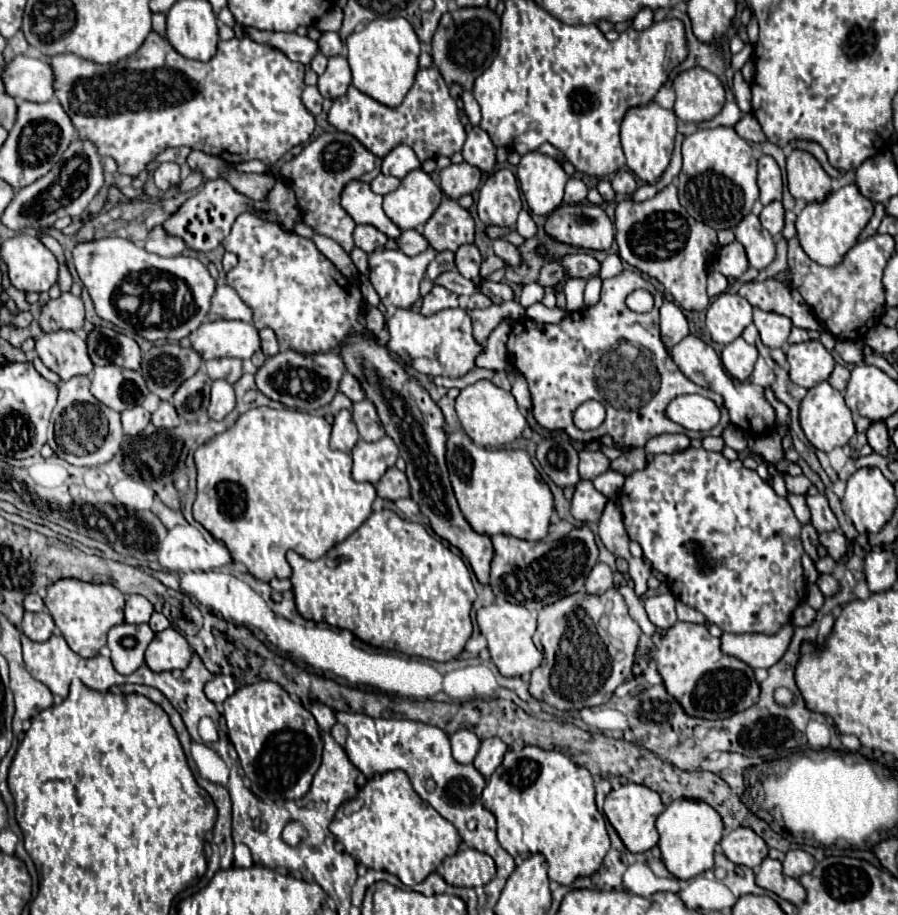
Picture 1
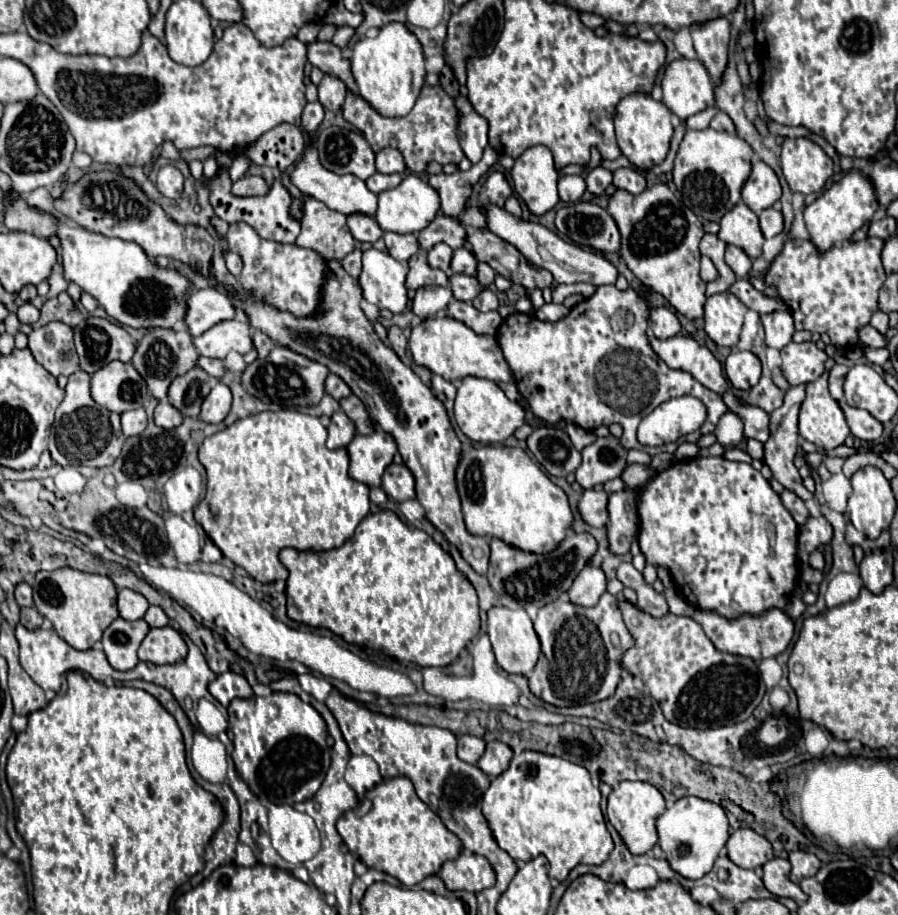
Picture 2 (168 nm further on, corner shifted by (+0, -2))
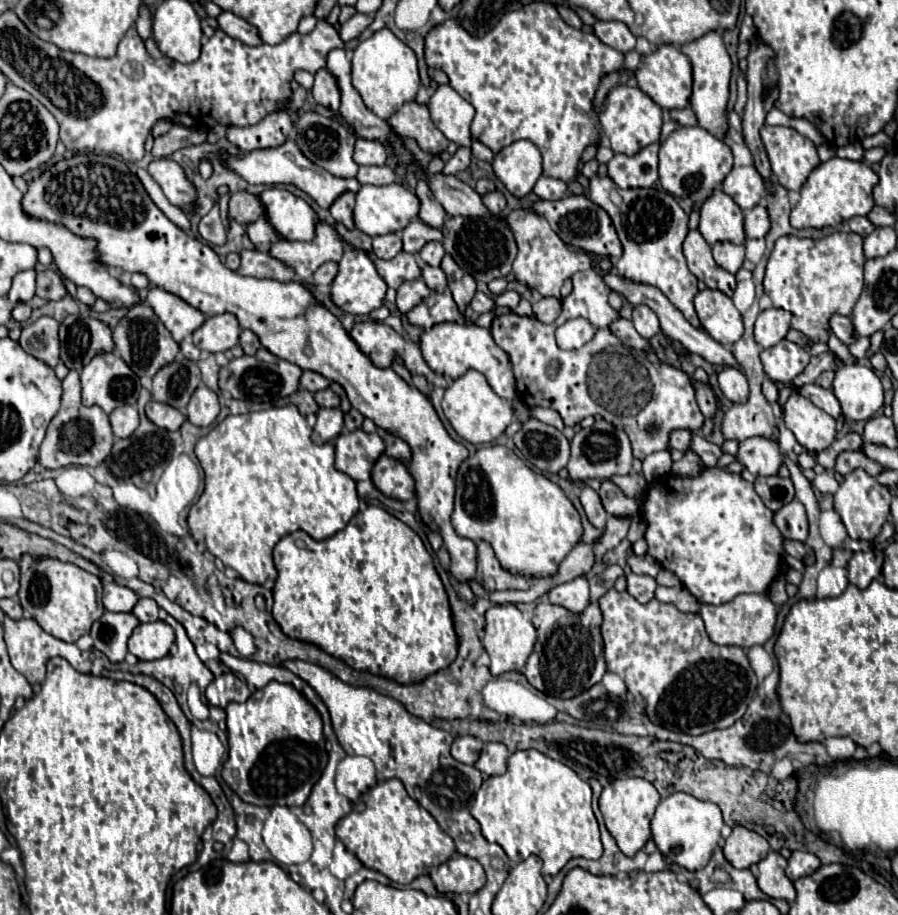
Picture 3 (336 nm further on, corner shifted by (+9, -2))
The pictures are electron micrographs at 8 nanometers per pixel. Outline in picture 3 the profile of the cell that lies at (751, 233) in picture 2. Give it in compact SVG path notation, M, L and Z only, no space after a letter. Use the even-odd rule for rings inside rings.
M716 190L700 208L700 234L712 246L716 242L744 244L744 214L722 190Z

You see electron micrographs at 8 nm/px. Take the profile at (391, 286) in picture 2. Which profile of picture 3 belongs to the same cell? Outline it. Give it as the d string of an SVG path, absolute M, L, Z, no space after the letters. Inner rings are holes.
M346 248L338 266L340 266L338 276L332 282L332 300L336 302L336 306L340 306L344 312L350 312L350 314L370 314L372 310L380 308L384 304L388 286L386 286L384 278L376 272L374 262L368 258L368 254L364 250Z

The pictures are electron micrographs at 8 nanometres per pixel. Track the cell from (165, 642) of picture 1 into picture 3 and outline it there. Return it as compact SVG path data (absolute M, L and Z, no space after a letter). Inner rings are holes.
M156 620L136 626L136 632L132 632L128 640L128 650L138 660L158 660L170 652L172 644L174 630L166 622Z

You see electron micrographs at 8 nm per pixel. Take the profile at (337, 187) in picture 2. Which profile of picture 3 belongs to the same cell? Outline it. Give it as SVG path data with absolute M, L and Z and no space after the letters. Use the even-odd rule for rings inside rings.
M296 138L286 140L282 146L278 148L268 148L268 150L254 150L248 154L242 154L242 158L226 158L226 164L238 172L246 182L250 184L292 184L296 188L300 188L302 192L306 192L320 208L330 208L344 192L356 192L360 188L358 180L346 180L346 178L338 178L332 176L330 172L324 172L324 168L312 164L298 148Z

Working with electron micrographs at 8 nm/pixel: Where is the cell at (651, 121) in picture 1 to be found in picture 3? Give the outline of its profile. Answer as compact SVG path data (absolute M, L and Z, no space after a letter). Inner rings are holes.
M618 84L614 86L602 108L600 108L600 124L604 134L610 140L610 148L620 154L634 156L638 150L650 146L660 138L660 128L662 128L662 108L640 88L632 88L628 84Z

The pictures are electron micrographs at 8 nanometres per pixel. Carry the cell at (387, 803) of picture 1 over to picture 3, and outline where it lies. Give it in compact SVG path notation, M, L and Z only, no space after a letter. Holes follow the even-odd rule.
M390 778L376 784L362 796L362 800L366 808L362 812L350 812L348 816L340 818L336 824L336 836L366 868L382 872L396 884L410 884L414 878L428 874L430 868L440 866L454 854L454 840L438 826L438 822L430 816L428 810L424 810L416 800L408 796L404 784L398 778Z

